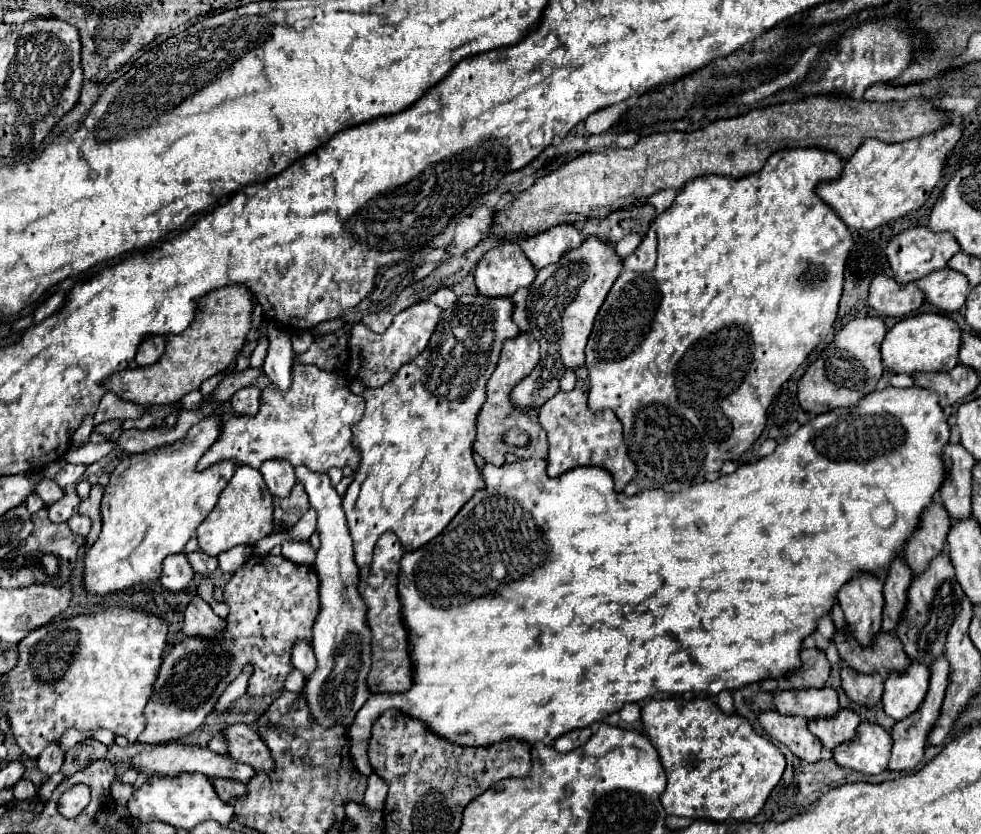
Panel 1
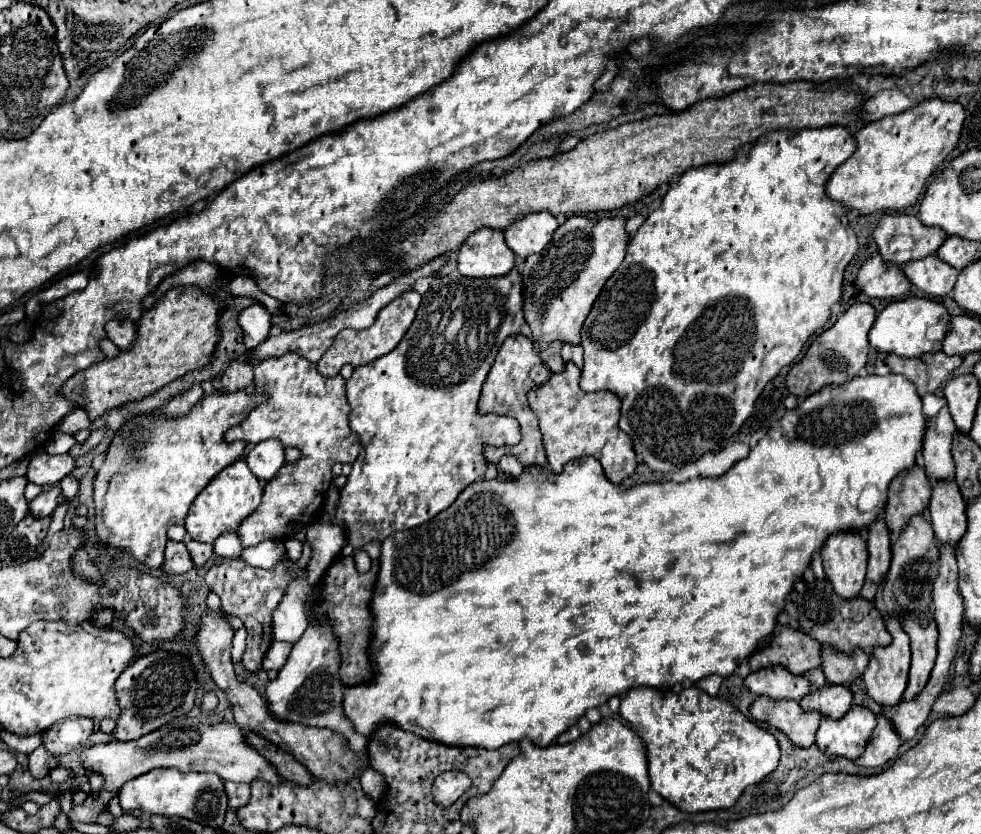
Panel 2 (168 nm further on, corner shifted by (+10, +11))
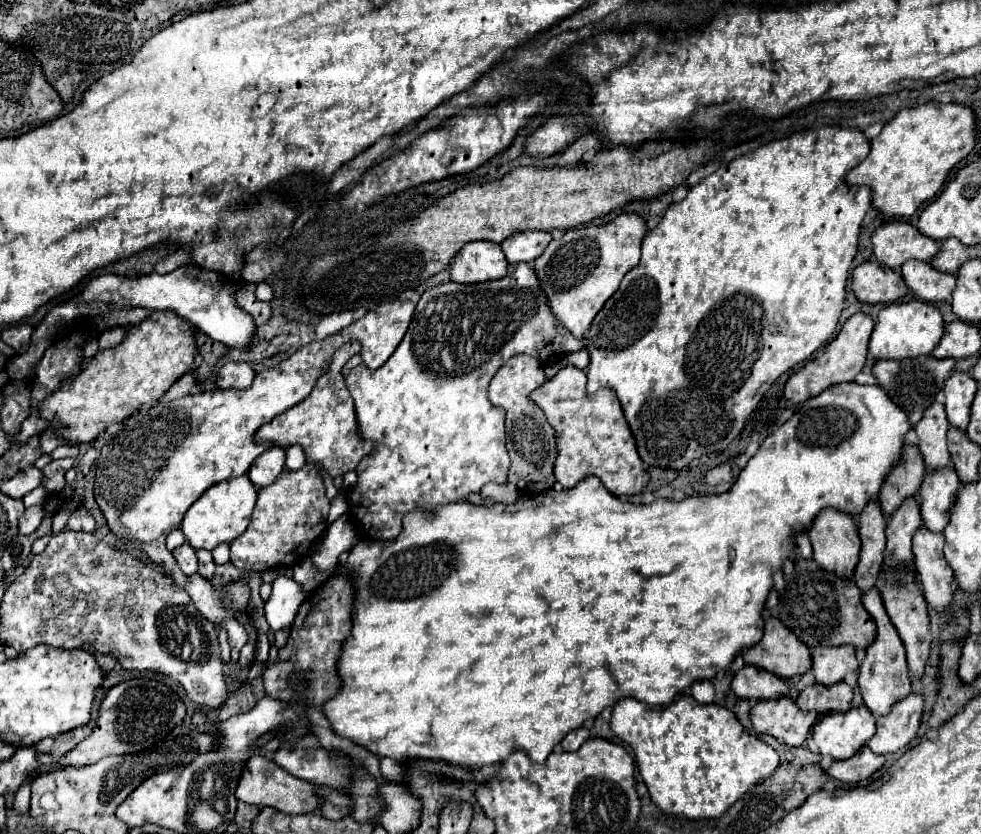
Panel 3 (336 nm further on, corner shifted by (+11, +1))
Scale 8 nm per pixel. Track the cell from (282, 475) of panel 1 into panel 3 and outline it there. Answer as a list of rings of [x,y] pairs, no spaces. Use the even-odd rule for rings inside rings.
[[[271,446],[253,460],[249,468],[249,478],[257,488],[265,488],[275,482],[283,468],[285,468],[285,448]]]

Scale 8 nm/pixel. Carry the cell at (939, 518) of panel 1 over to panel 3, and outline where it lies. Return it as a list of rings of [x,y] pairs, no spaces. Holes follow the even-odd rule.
[[[905,444],[901,450],[901,460],[893,470],[887,474],[881,490],[879,490],[879,504],[885,512],[885,516],[891,516],[893,510],[907,498],[913,496],[925,476],[927,468],[923,464],[921,452],[917,446]]]

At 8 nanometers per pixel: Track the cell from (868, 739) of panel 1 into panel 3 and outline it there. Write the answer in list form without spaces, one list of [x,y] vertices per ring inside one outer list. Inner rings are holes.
[[[851,708],[847,712],[831,712],[817,720],[805,746],[835,760],[851,758],[875,734],[875,718],[865,708]]]

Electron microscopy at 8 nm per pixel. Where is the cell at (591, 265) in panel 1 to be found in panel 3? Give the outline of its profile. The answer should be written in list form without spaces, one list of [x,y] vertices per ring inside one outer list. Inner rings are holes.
[[[619,214],[605,226],[567,230],[559,240],[551,240],[541,258],[533,262],[553,314],[573,336],[583,336],[603,304],[617,292],[623,276],[639,264],[645,234],[647,226],[639,214]]]

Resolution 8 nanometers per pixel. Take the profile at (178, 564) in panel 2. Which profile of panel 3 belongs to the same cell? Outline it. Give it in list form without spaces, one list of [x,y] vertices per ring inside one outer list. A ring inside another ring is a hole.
[[[181,544],[177,550],[173,550],[173,556],[175,556],[179,568],[183,570],[183,574],[191,576],[197,572],[197,554],[189,544]]]

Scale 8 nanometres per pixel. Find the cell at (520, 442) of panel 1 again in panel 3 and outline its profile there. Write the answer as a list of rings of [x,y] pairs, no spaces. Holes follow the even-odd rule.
[[[511,264],[507,276],[499,280],[481,284],[447,282],[435,286],[421,294],[409,330],[389,362],[377,370],[359,364],[345,376],[345,384],[355,400],[359,432],[365,440],[375,442],[373,452],[357,466],[355,472],[359,480],[347,496],[349,506],[359,512],[359,520],[369,536],[393,540],[399,536],[405,512],[417,506],[433,510],[441,504],[465,500],[487,482],[507,482],[505,412],[487,400],[487,386],[505,364],[503,354],[511,354],[511,358],[515,354],[529,354],[547,362],[585,348],[585,340],[575,338],[557,322],[537,280],[537,272],[531,264]]]

